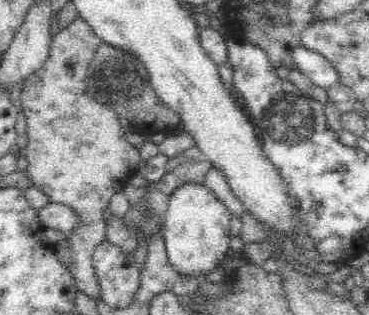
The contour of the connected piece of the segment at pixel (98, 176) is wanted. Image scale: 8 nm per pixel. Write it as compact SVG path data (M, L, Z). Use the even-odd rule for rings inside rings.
M77 16L66 28L53 36L48 59L42 67L23 80L21 88L21 107L26 116L27 128L24 137L28 142L24 146L26 161L25 172L30 182L40 192L48 196L53 203L70 207L76 214L80 225L66 241L70 244L70 262L67 265L74 278L78 291L90 299L100 299L98 280L93 267L93 254L96 247L105 241L105 221L103 211L109 207L112 196L118 192L140 167L140 152L126 140L126 130L121 126L120 116L114 108L98 103L86 90L86 77L94 53L103 41L80 16Z

